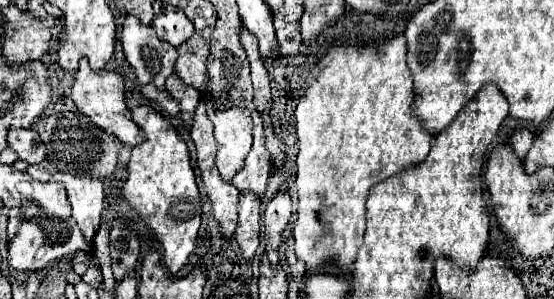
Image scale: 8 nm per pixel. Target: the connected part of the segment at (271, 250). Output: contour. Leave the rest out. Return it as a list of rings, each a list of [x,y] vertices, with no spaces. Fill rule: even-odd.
[[[284,185],[274,199],[264,209],[264,241],[266,241],[266,253],[272,265],[278,263],[278,247],[282,243],[282,231],[286,229],[288,221],[292,217],[292,199],[288,193],[288,187]]]

